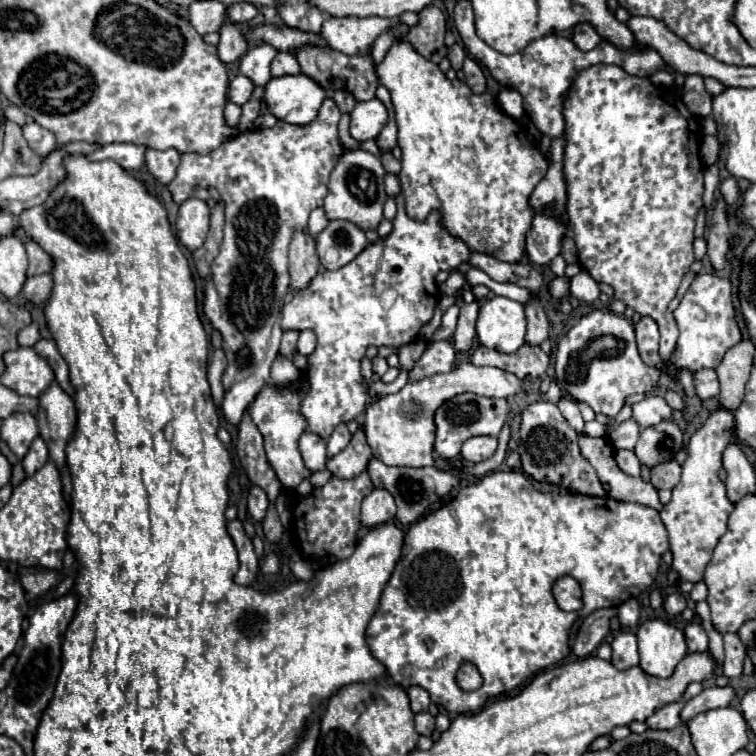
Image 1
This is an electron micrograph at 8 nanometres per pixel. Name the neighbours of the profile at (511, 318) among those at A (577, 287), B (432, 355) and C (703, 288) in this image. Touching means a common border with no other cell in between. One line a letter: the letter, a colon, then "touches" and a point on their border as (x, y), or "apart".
A: apart
B: apart
C: apart

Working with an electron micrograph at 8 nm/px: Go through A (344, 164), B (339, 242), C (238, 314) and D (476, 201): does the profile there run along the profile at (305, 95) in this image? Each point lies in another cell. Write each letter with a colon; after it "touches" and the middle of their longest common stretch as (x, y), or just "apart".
A: apart
B: apart
C: touches (306, 123)
D: apart

